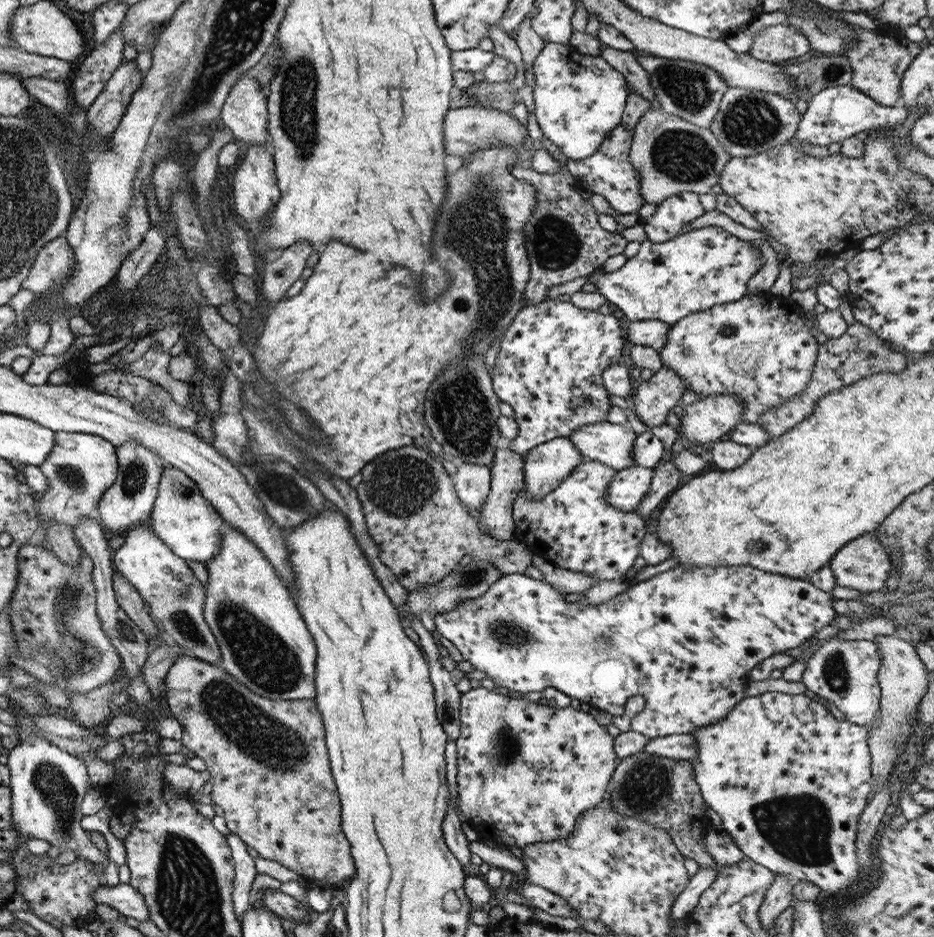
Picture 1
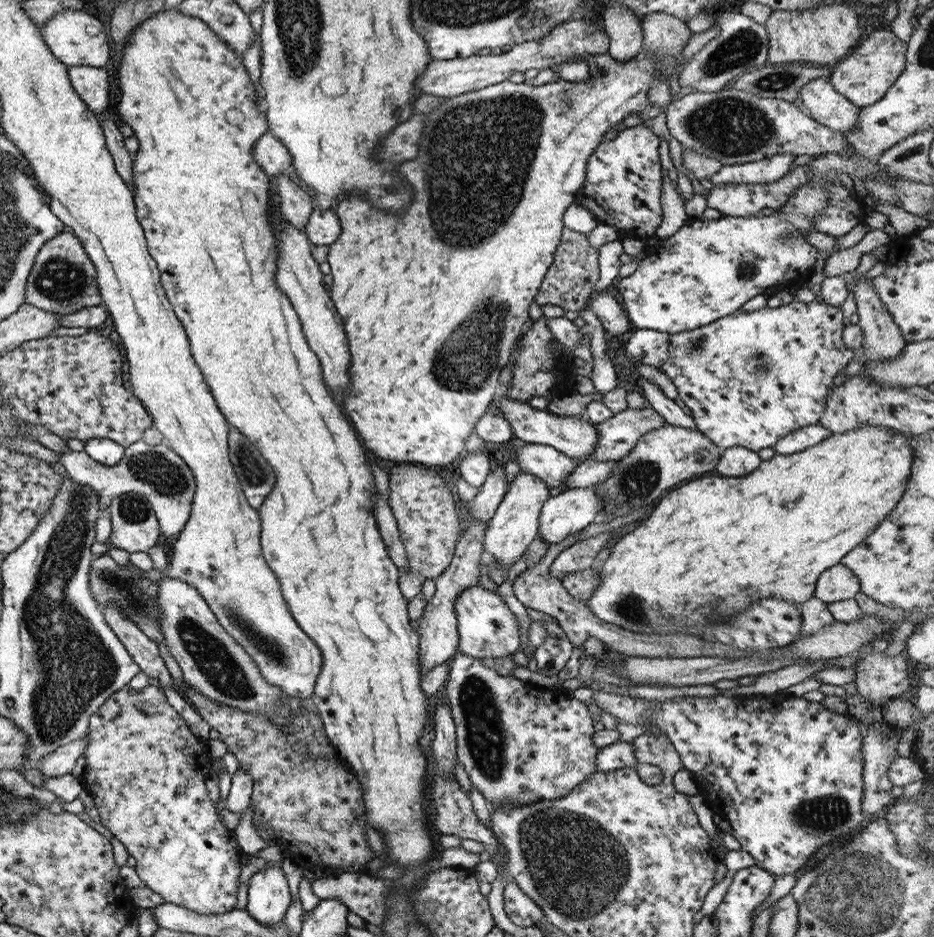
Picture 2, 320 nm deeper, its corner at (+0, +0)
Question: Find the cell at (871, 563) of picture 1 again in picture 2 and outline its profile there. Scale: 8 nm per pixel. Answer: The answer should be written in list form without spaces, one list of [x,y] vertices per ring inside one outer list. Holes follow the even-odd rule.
[[[838,563],[819,574],[813,595],[823,602],[837,602],[855,596],[860,591],[859,587],[858,578],[853,572]]]

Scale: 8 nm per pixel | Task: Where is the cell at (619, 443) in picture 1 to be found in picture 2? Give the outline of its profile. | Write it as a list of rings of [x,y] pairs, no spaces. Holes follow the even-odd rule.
[[[506,396],[492,398],[492,406],[500,412],[510,426],[513,436],[531,444],[543,444],[552,446],[561,451],[565,456],[573,460],[585,460],[589,458],[597,440],[597,431],[591,422],[583,421],[577,416],[561,416],[551,413],[549,410],[535,409],[528,402],[510,399]]]

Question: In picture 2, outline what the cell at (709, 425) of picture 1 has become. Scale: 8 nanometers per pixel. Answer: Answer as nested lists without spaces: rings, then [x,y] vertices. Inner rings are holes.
[[[663,424],[655,430],[642,434],[633,448],[618,460],[608,477],[591,486],[595,495],[601,496],[603,510],[598,516],[617,517],[648,508],[650,510],[669,491],[689,481],[695,474],[707,472],[716,467],[721,449],[713,444],[697,428],[689,430],[680,426]]]

